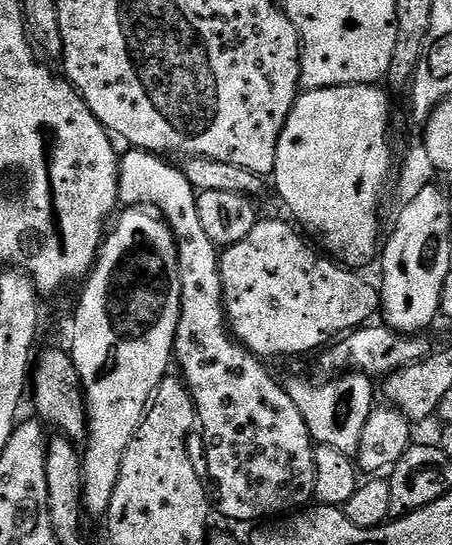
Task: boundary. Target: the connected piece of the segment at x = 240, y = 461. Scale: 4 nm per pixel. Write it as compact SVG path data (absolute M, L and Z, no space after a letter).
M127 149L126 152L124 150L119 160L119 197L124 204L142 205L144 208L147 209L154 209L156 212L158 212L158 214L162 215L164 221L168 223L169 226L171 226L171 231L174 233L176 239L178 239L179 241L179 280L181 281L181 313L179 314L179 324L177 325L177 333L175 334L175 349L173 352L173 359L174 362L177 364L177 367L179 363L180 369L183 370L183 372L181 372L181 378L183 382L187 384L191 392L191 396L193 397L193 401L195 402L195 413L197 416L197 423L198 426L201 428L201 431L203 427L203 447L205 450L207 450L207 471L205 467L205 475L206 478L210 480L210 482L211 479L213 482L215 482L215 491L213 487L213 503L214 506L217 508L217 511L220 511L220 513L223 514L225 518L236 519L236 521L239 523L247 523L250 521L250 519L259 519L255 521L263 521L266 520L268 517L283 517L286 516L288 513L294 513L300 509L306 508L308 504L310 504L315 498L315 447L313 446L313 440L311 434L309 433L309 429L305 425L305 417L301 417L301 413L297 413L297 405L293 405L291 395L290 393L288 393L286 386L284 386L282 382L279 384L278 381L275 380L269 372L267 372L267 367L265 364L263 364L266 362L264 362L264 360L260 358L260 356L254 355L252 351L247 350L247 348L244 347L243 344L240 343L239 340L231 334L227 326L227 308L223 306L223 286L221 285L221 273L219 272L219 256L221 254L220 248L216 247L213 241L209 241L209 236L207 236L207 234L205 233L205 229L201 226L201 216L197 214L197 201L199 200L199 197L195 188L189 185L189 181L185 177L185 173L183 172L183 170L181 170L178 166L174 167L174 165L171 163L174 162L168 161L166 158L157 156L151 151Z

